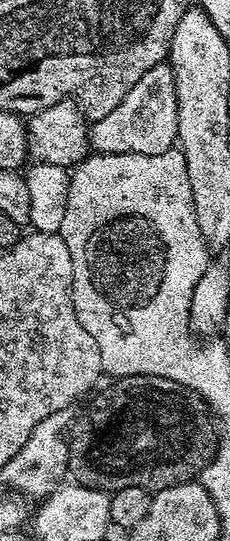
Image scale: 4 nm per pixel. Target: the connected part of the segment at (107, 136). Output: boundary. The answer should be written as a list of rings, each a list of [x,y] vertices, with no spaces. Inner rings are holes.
[[[162,61],[102,120],[91,123],[90,146],[98,154],[161,154],[166,150],[173,149],[177,141],[178,132],[178,96],[174,88],[174,76],[172,68],[167,61]]]

